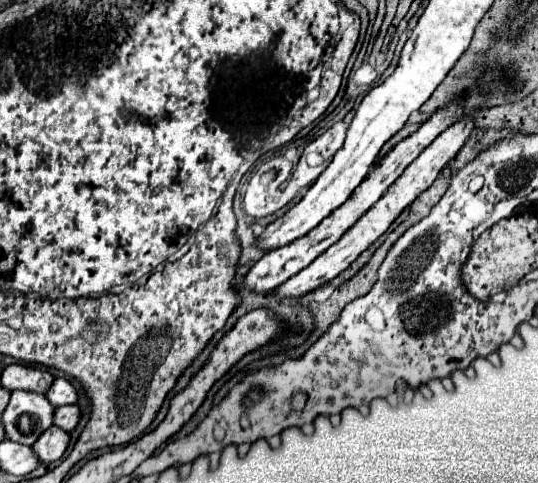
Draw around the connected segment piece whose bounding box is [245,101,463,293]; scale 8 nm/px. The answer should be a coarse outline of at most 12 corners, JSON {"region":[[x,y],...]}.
{"region":[[457,101],[397,143],[311,233],[265,253],[245,285],[265,293],[341,239],[463,111]]}

